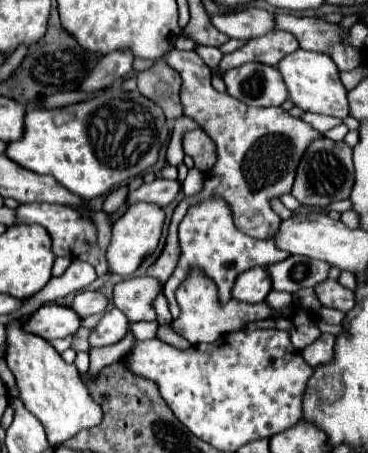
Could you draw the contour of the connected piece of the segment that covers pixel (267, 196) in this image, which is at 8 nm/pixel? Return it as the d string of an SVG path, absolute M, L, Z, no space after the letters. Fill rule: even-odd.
M171 50L167 54L167 64L175 68L181 74L181 104L185 110L185 116L193 118L201 128L211 136L211 140L217 144L217 164L205 174L205 188L191 198L185 198L175 208L175 214L169 224L169 234L165 248L157 262L147 270L149 276L157 278L159 282L165 282L181 256L179 240L177 240L177 228L187 210L193 204L199 204L207 198L223 198L231 206L235 228L243 234L265 240L273 238L279 230L281 218L271 210L269 200L277 198L285 192L291 192L293 180L295 180L295 168L311 144L311 140L319 138L321 134L315 132L307 122L301 118L289 116L283 108L251 108L235 98L229 98L229 94L220 93L211 86L211 68L203 62L197 52L181 52Z

